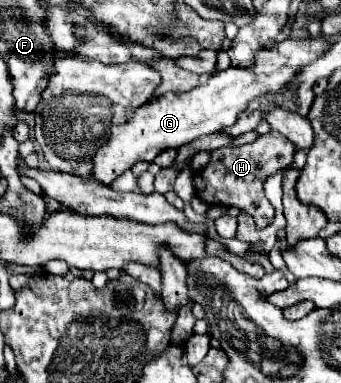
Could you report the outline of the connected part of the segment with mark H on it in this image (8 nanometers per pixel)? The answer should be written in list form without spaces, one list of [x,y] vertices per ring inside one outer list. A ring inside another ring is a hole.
[[[277,131],[267,135],[259,135],[253,143],[241,147],[223,147],[211,151],[209,163],[193,171],[193,187],[195,195],[205,201],[207,205],[223,205],[223,207],[237,207],[239,211],[251,215],[255,219],[257,229],[265,229],[275,215],[273,205],[265,197],[263,183],[267,177],[277,173],[279,169],[287,167],[293,161],[295,145]]]

